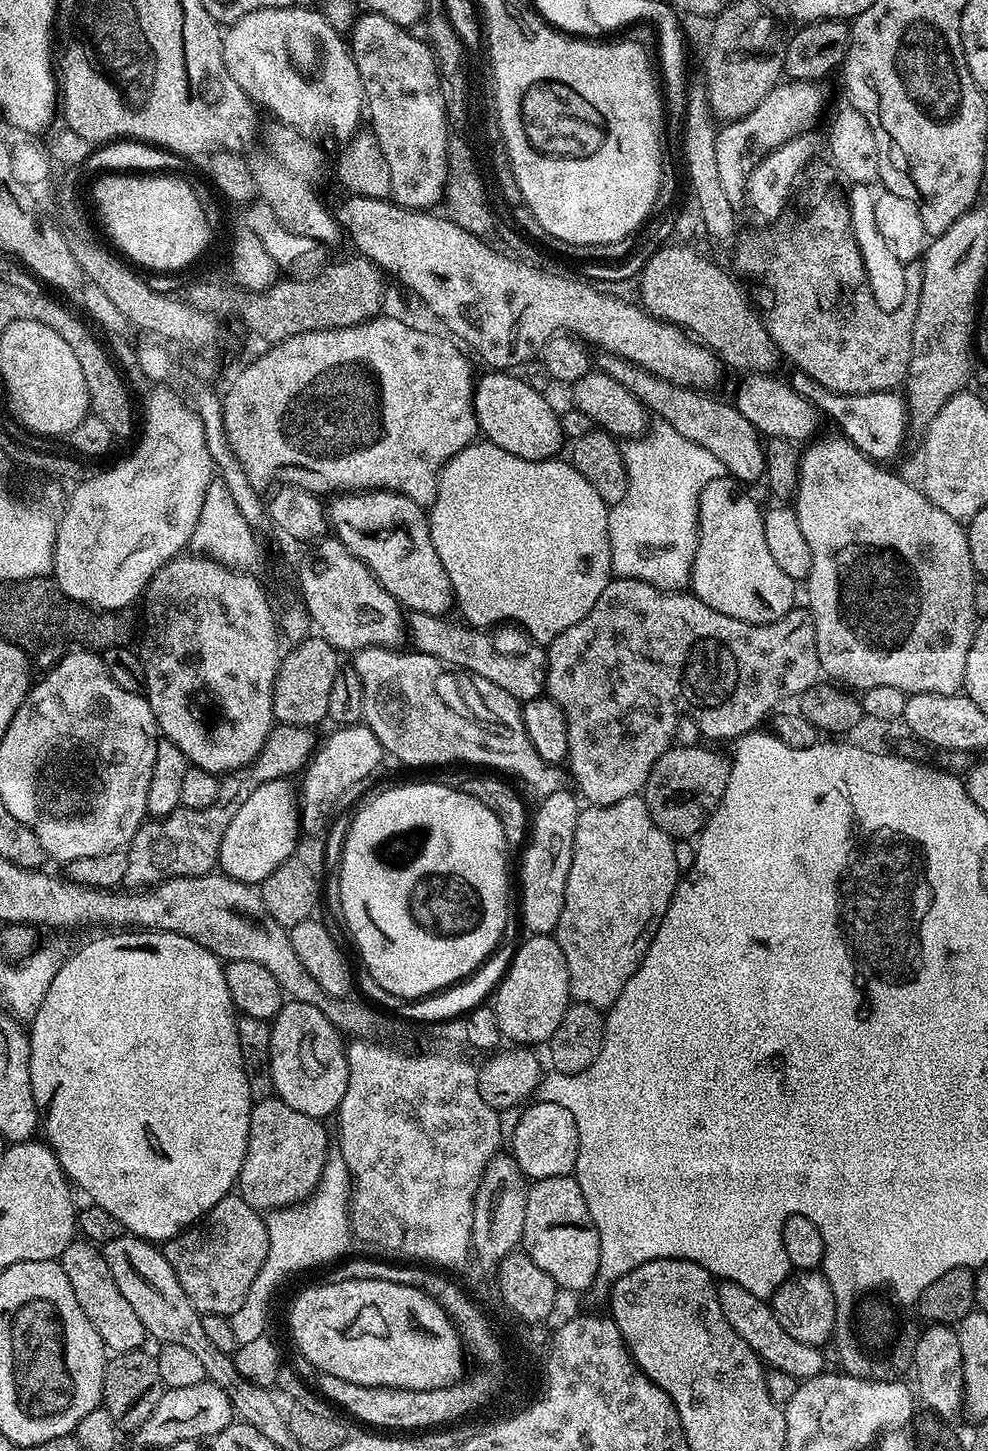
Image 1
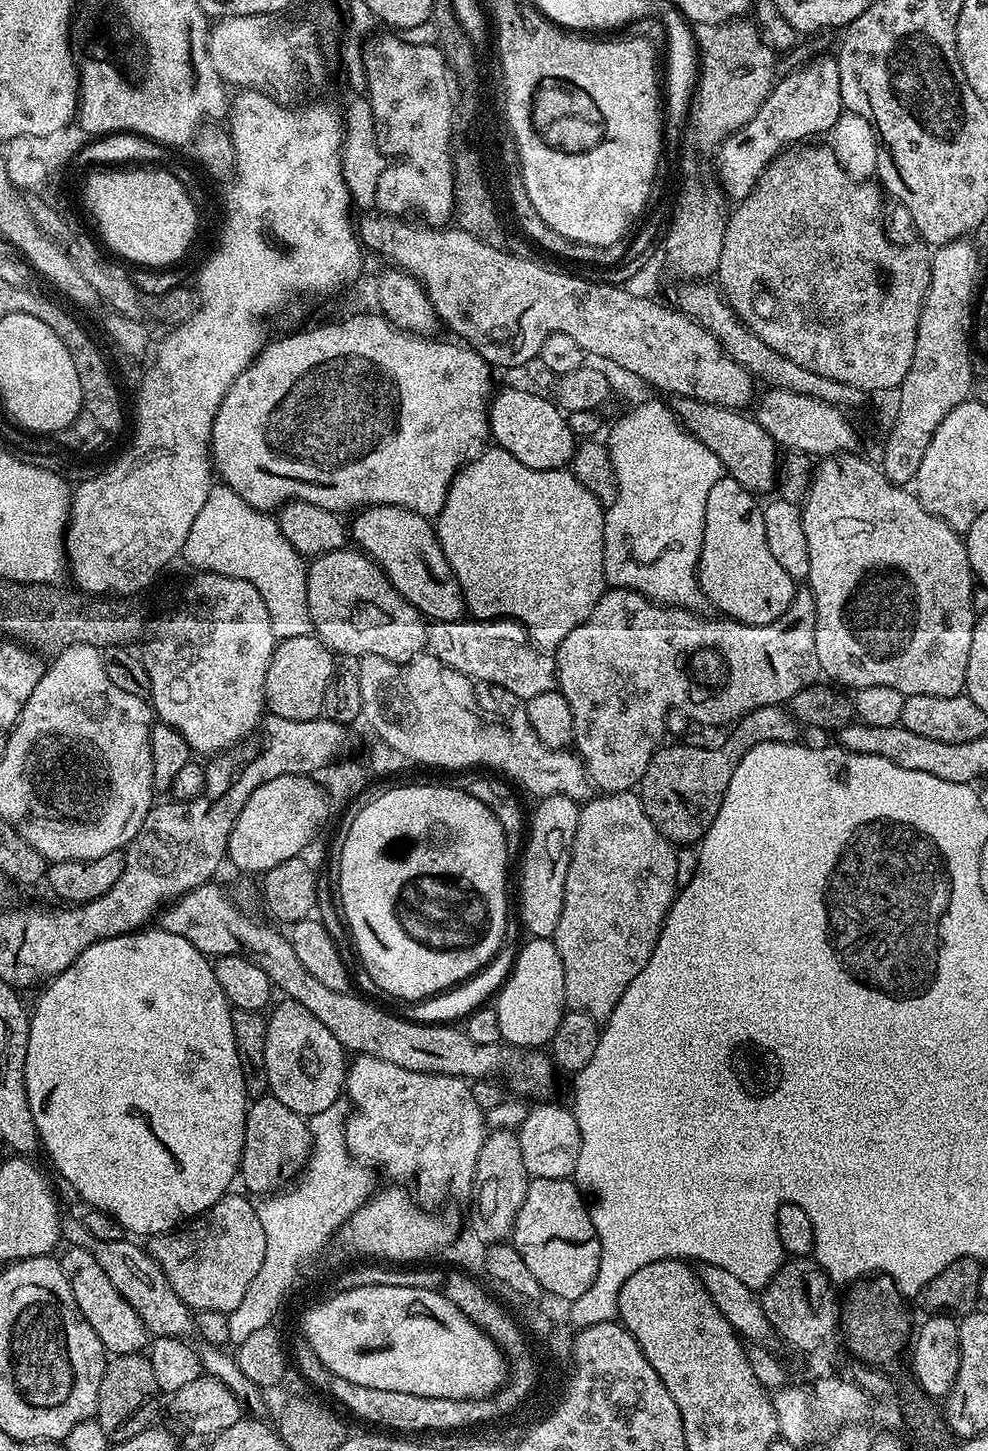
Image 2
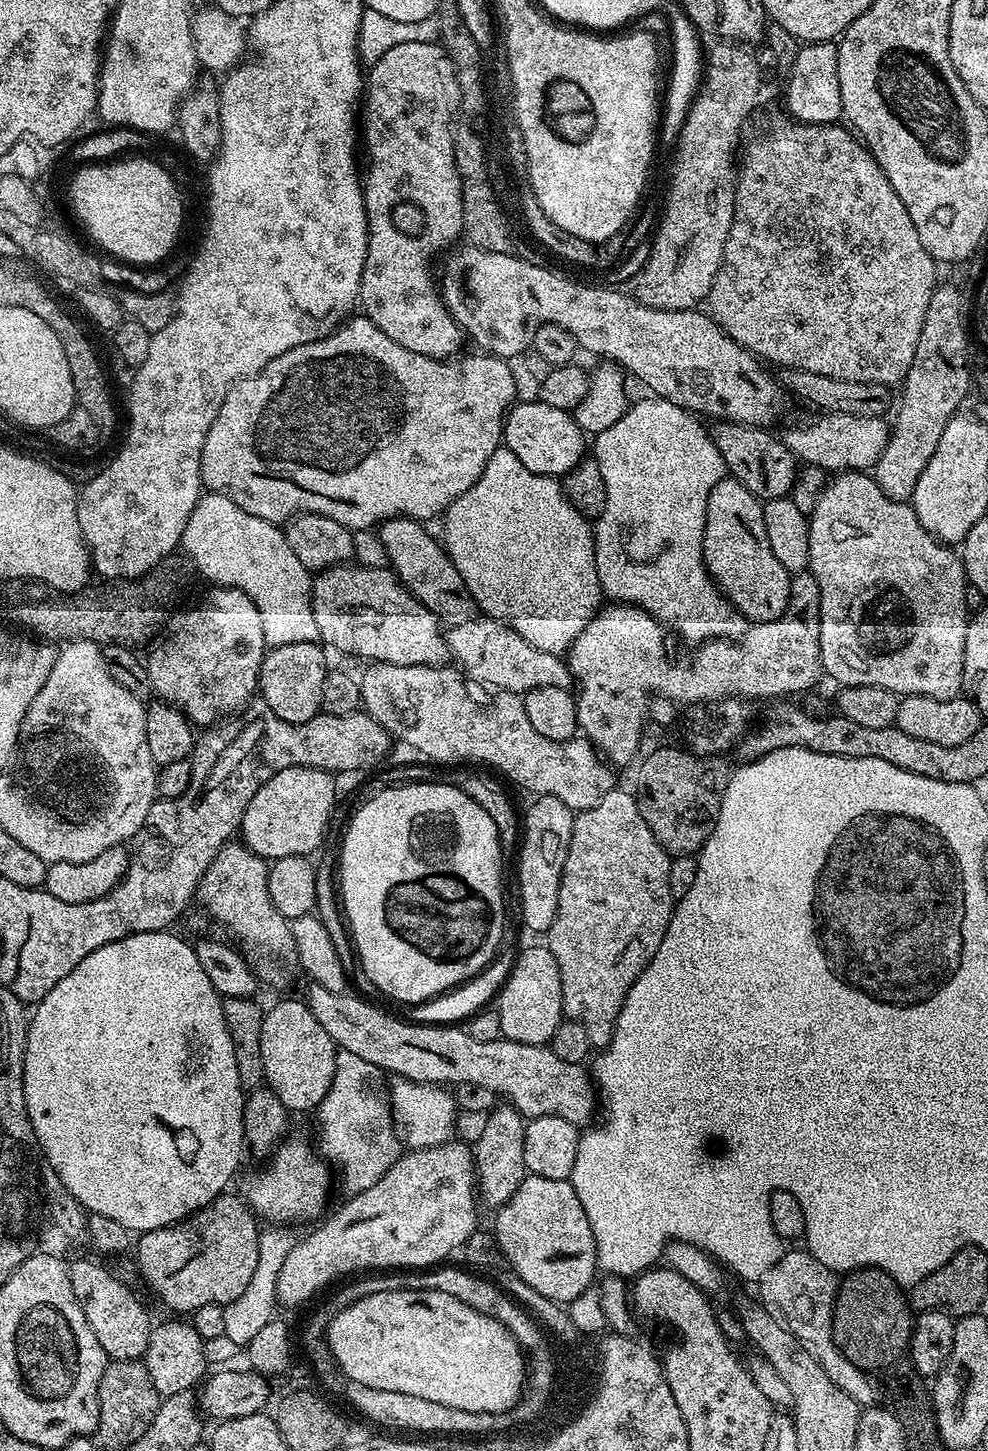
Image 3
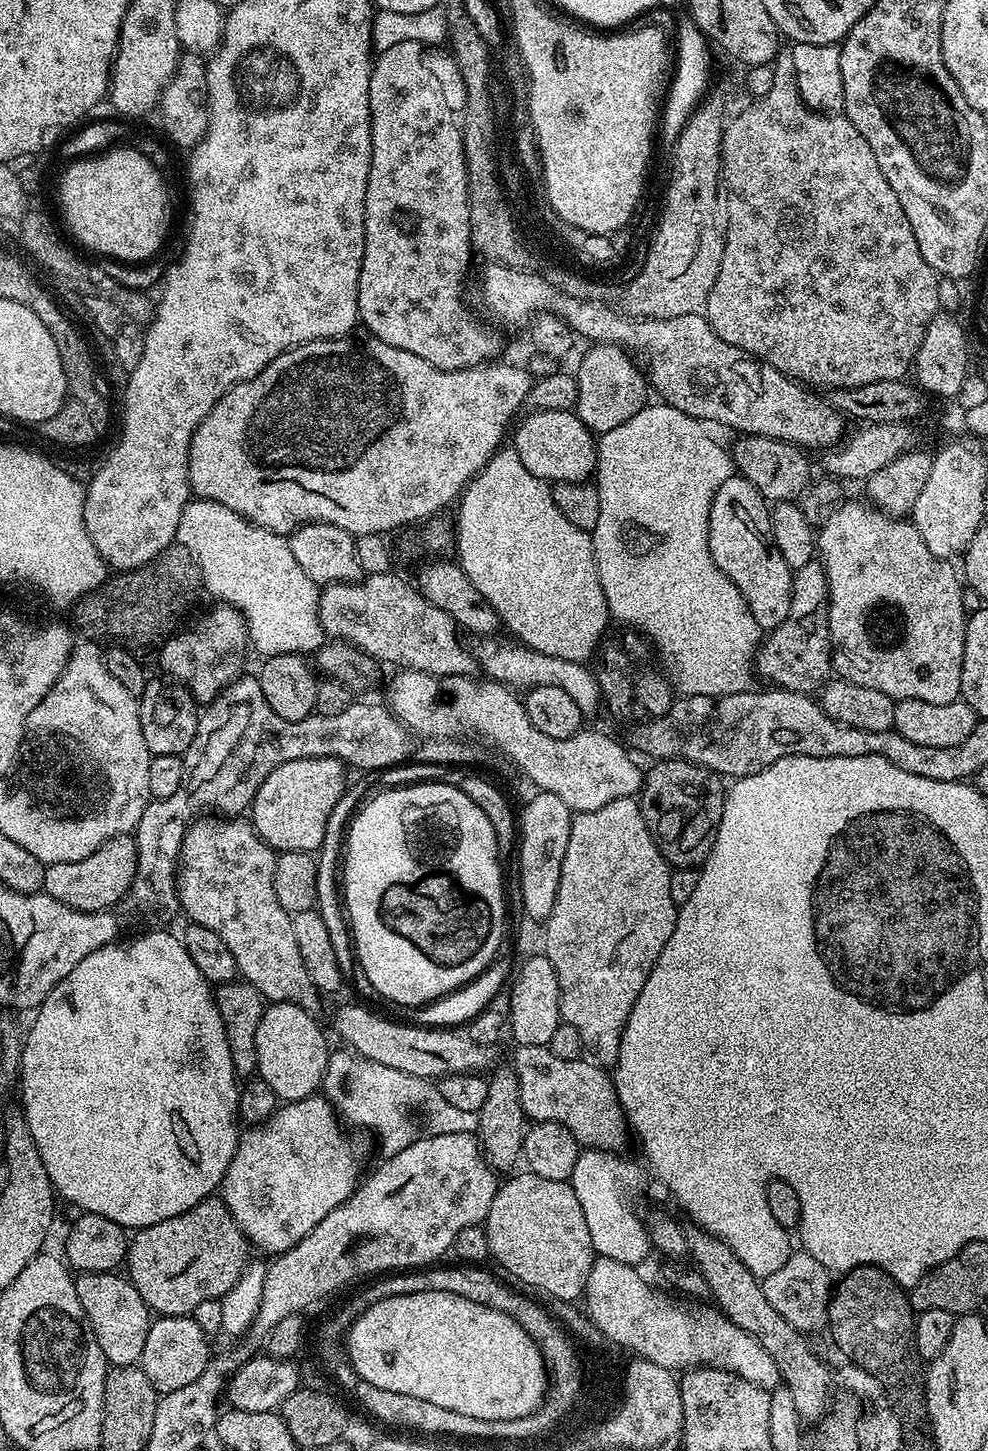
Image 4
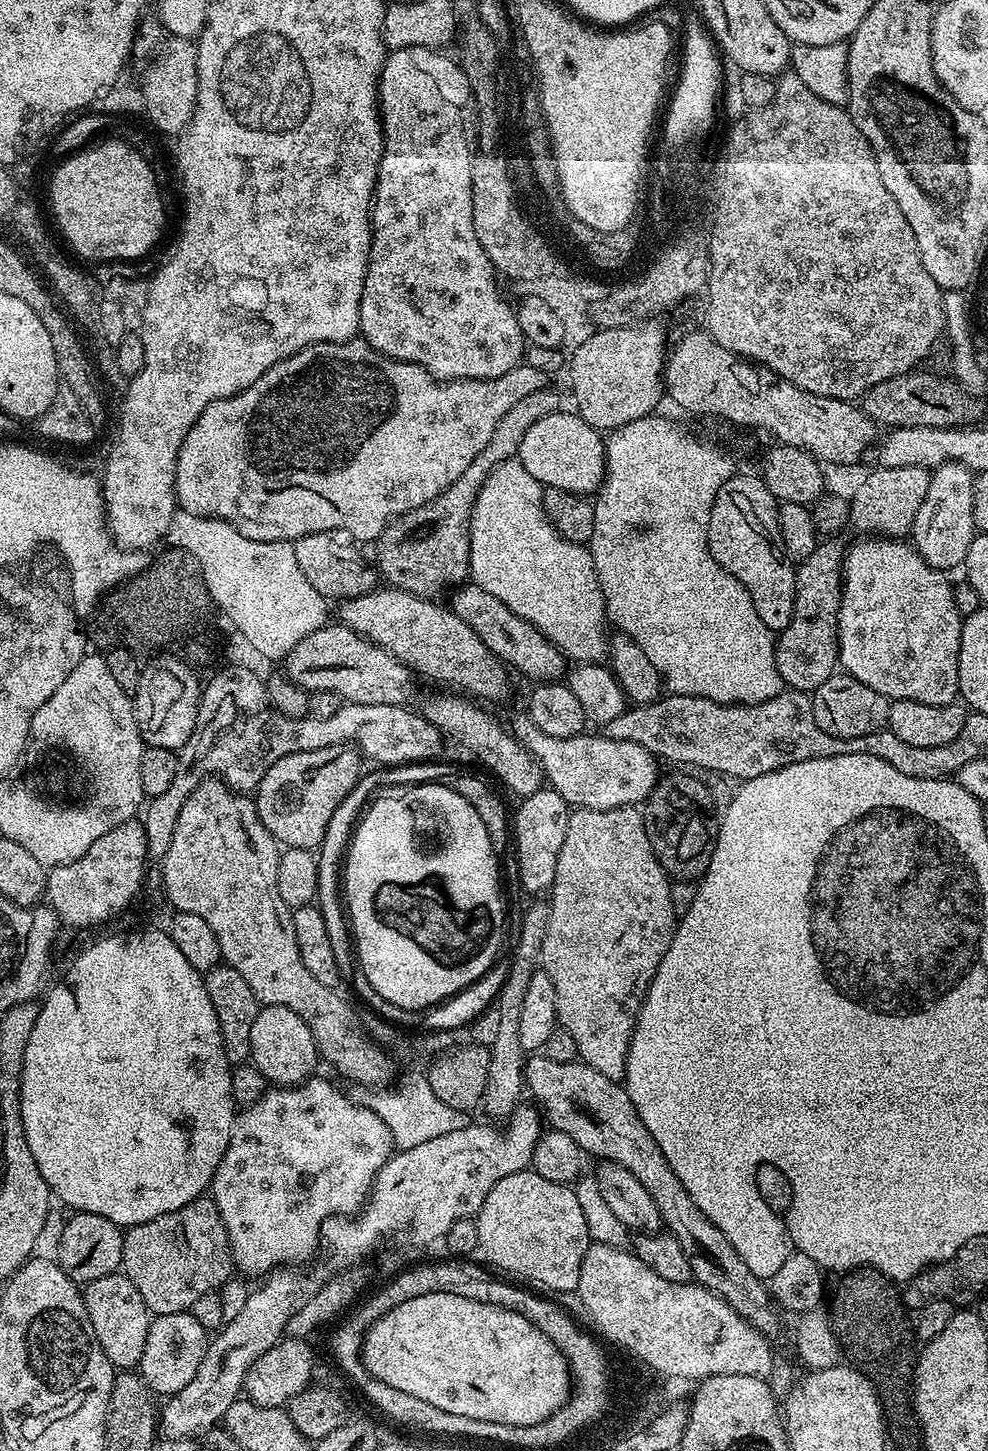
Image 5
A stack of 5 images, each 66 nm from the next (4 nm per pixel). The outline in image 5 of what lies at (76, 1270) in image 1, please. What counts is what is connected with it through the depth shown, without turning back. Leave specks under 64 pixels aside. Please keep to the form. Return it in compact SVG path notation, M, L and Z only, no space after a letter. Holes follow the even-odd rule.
M114 1271L106 1274L106 1278L94 1278L94 1282L83 1285L82 1295L86 1314L90 1314L90 1326L94 1326L94 1334L113 1369L135 1369L142 1358L153 1315L146 1302L142 1302L142 1294L138 1294L134 1282L119 1271Z

